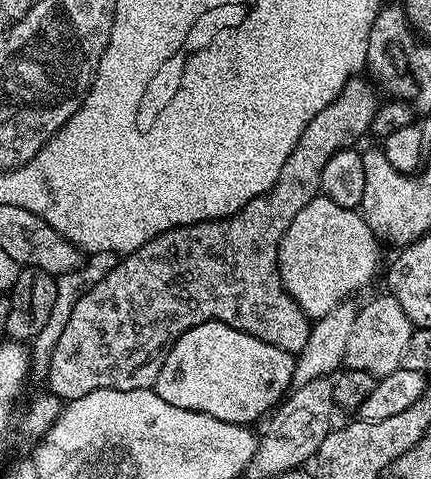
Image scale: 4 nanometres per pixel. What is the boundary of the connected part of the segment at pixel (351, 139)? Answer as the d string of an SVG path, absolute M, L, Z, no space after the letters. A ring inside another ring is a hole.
M354 76L341 89L337 99L327 104L327 108L303 128L291 156L287 156L279 172L279 180L268 192L255 196L255 200L229 218L176 226L124 255L115 268L111 268L111 272L107 272L107 276L103 276L103 280L99 280L99 284L75 304L71 320L67 320L67 328L63 328L63 336L59 336L59 344L55 344L51 352L48 393L65 402L74 402L79 396L87 396L87 392L96 390L148 390L156 387L163 360L167 360L169 350L179 336L204 322L222 322L297 355L307 344L311 319L285 290L277 267L277 249L283 240L283 232L291 228L291 220L295 220L295 216L299 216L299 212L321 194L323 164L327 164L335 152L356 147L357 141L365 133L370 133L372 118L379 107L376 93L378 91L368 77Z

